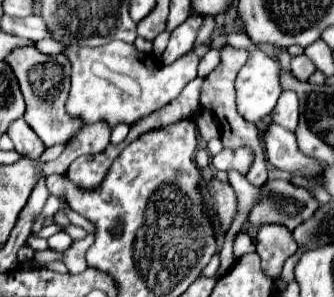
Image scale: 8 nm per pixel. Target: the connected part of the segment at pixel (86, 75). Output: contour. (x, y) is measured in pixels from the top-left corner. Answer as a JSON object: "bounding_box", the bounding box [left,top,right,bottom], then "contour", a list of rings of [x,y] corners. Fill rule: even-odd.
{"bounding_box":[64,41,200,129],"contour":[[[112,41],[102,47],[76,47],[64,49],[72,63],[72,87],[66,101],[66,111],[78,117],[82,125],[92,125],[98,121],[108,123],[114,129],[120,123],[132,125],[144,115],[158,111],[180,95],[184,85],[196,79],[196,67],[200,57],[188,53],[172,65],[162,65],[152,53],[140,53],[134,45],[124,41]]]}

